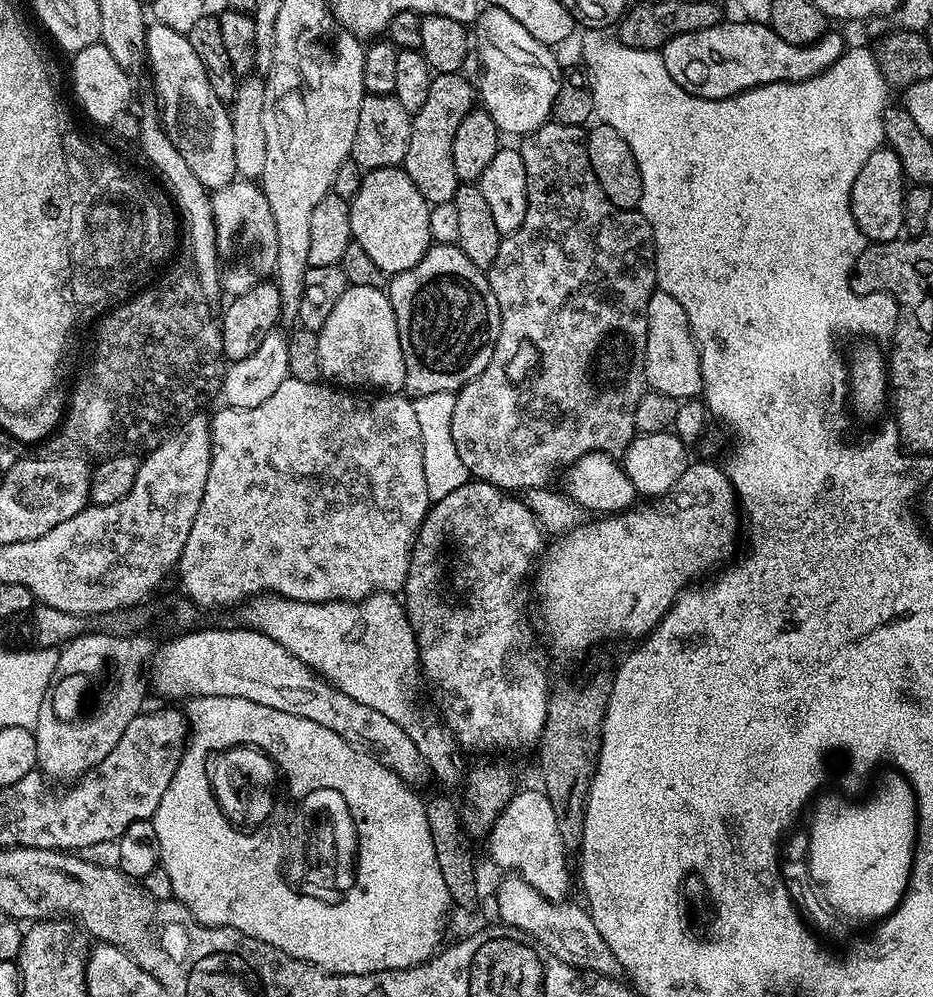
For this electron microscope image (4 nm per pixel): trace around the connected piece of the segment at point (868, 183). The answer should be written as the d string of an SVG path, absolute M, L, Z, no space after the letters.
M887 146L874 150L870 154L870 158L866 158L866 162L862 166L862 170L852 187L852 213L854 214L854 222L858 222L865 241L885 244L891 240L901 239L904 232L905 191L906 181L904 179L904 171L902 170L902 162L898 162L898 154L894 154L894 150Z

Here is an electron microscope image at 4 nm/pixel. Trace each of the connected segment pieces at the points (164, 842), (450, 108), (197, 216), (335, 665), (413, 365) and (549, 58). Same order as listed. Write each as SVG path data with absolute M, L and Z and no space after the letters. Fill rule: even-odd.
M193 696L187 701L186 719L190 725L190 735L185 743L184 752L178 762L178 770L174 770L174 778L170 778L170 786L166 786L166 794L162 794L162 802L158 802L158 810L152 815L152 825L158 834L158 846L160 847L160 867L170 874L170 886L172 895L194 914L199 924L207 924L210 928L233 928L242 934L250 934L250 938L258 938L258 942L266 942L286 954L290 954L295 960L305 960L308 964L315 964L317 968L325 972L339 972L341 976L346 974L366 974L367 972L397 972L400 968L413 968L418 962L423 962L436 955L441 947L444 932L444 919L448 916L448 908L453 907L452 898L446 888L442 871L439 870L435 857L434 841L431 837L430 826L427 825L425 801L416 800L417 792L394 770L384 768L382 762L373 760L367 752L360 752L350 742L338 738L334 730L326 730L326 726L318 726L318 722L310 722L310 718L298 718L294 714L282 714L282 710L274 710L270 706L258 706L258 702L250 702L246 698L226 698L225 696Z
M441 72L433 75L430 82L430 95L426 98L422 110L418 110L412 116L410 146L406 150L406 158L402 167L404 173L410 178L410 182L414 182L414 186L418 186L418 194L422 194L422 198L428 201L429 205L450 204L455 201L458 181L454 174L454 154L452 153L454 150L454 134L457 132L459 124L462 123L462 118L466 118L466 114L472 111L473 107L473 81L471 84L460 72Z
M152 112L140 116L141 134L138 146L144 151L144 156L156 167L158 175L164 179L163 187L166 189L177 213L182 232L188 235L188 248L192 251L191 267L200 279L200 285L205 296L215 298L221 295L220 270L222 258L216 249L216 227L214 226L214 210L209 189L198 178L194 178L194 170L186 166L186 158L174 146L171 135L166 131L161 117ZM161 124L161 125L160 125ZM164 128L165 132L164 132Z
M376 592L373 596L366 597L365 600L328 600L324 604L311 604L310 602L298 602L297 600L287 600L285 596L274 596L271 594L257 594L243 605L244 620L243 623L249 628L255 629L257 632L270 637L278 646L282 646L290 654L294 654L294 658L302 661L308 669L319 674L323 680L328 680L338 690L342 690L342 694L350 694L350 698L362 702L362 706L371 706L372 709L378 710L382 714L386 714L386 718L390 718L390 722L398 722L398 726L402 726L402 730L406 730L406 734L410 734L410 742L414 742L414 746L418 746L418 750L422 754L427 767L430 769L431 775L436 775L444 784L456 784L465 779L466 763L465 757L462 755L461 749L456 743L456 739L452 737L451 732L444 727L444 722L433 711L427 712L426 709L420 708L420 704L416 701L416 695L420 692L420 684L422 685L422 673L420 670L420 648L416 645L416 632L412 629L412 623L408 620L408 613L401 601L397 599L391 592Z
M433 243L410 270L395 273L387 281L386 291L398 326L402 358L406 362L404 387L413 397L439 392L457 393L463 384L475 380L482 370L486 370L500 329L498 298L494 298L494 290L490 290L485 269L474 266L460 247Z
M485 7L481 11L474 25L474 56L480 59L480 84L478 80L479 103L494 118L494 122L500 127L501 133L508 132L515 138L523 138L529 132L538 130L543 124L549 123L554 106L554 98L558 98L558 90L562 79L560 64L549 45L538 42L522 22L514 22L506 10Z

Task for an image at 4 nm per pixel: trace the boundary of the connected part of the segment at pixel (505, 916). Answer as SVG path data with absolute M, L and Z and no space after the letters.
M508 874L496 888L496 912L499 923L508 924L511 928L530 934L544 948L550 950L562 962L579 968L581 972L591 972L597 976L615 977L621 971L619 962L614 958L610 946L606 946L606 938L598 934L598 926L594 926L592 915L587 907L580 908L573 902L553 902L547 900L530 882L521 876Z

